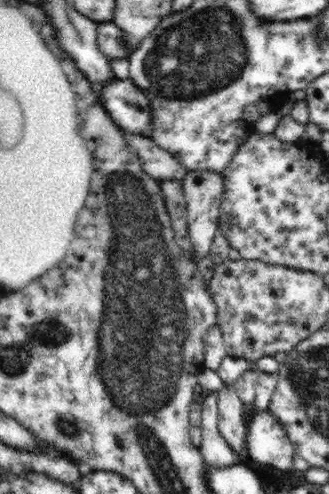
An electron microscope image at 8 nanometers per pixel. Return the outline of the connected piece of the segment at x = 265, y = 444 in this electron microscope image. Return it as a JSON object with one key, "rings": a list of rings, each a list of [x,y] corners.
{"rings":[[[268,410],[253,415],[247,430],[247,459],[265,466],[273,466],[287,473],[293,471],[296,447],[284,427]]]}

